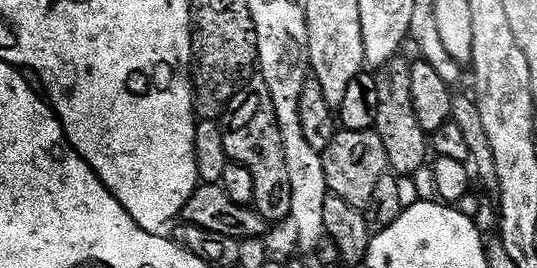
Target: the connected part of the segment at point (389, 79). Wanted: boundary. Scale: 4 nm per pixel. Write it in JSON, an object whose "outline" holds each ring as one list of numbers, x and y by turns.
{"outline":[[396,56,376,72,378,85,378,111,374,130,385,145,388,168,399,177,412,177,426,166,429,156,429,139,421,129,420,122,413,111,413,97,410,92,411,66,402,56]]}

